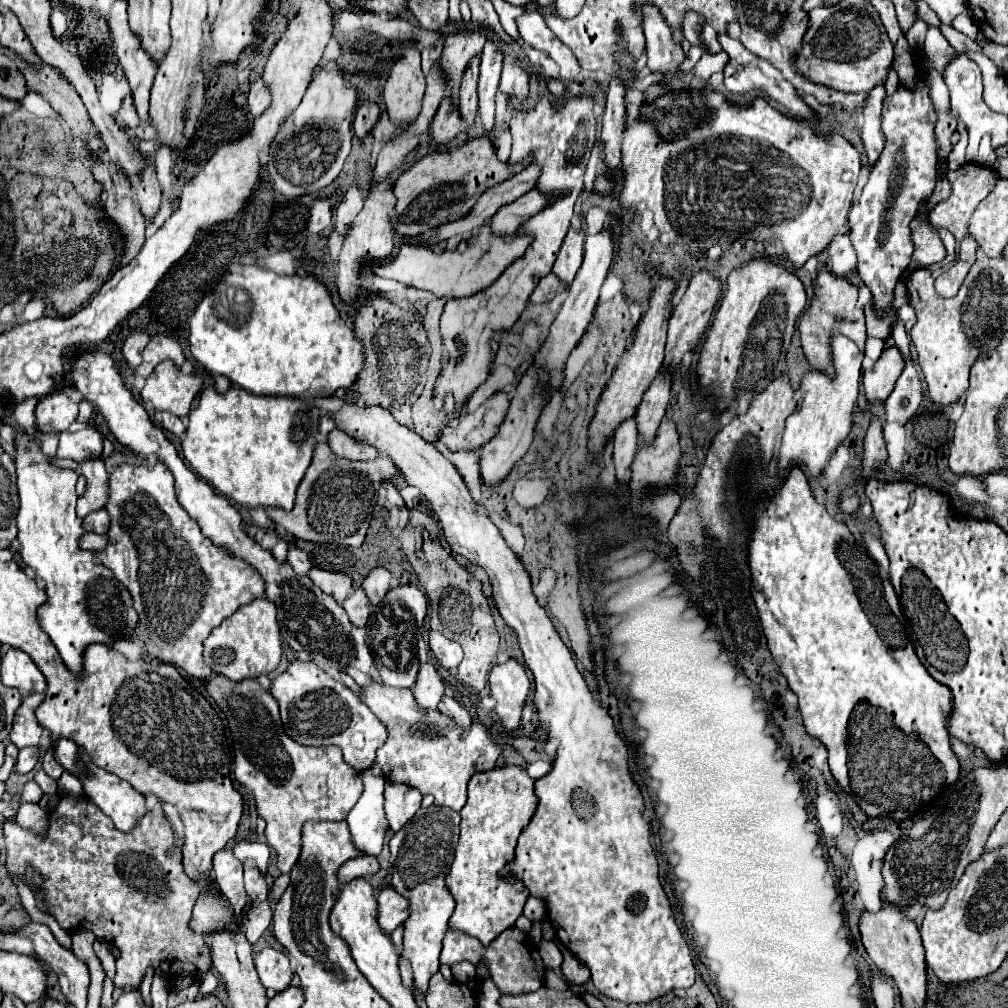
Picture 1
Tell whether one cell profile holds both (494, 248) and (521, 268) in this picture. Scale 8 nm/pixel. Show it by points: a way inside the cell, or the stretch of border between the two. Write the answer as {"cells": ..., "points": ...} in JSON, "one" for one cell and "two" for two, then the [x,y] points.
{"cells":"two","points":[[447,298],[474,296],[485,288],[490,288],[491,284],[494,284],[517,258],[523,256],[532,242],[531,237],[516,235]]}

